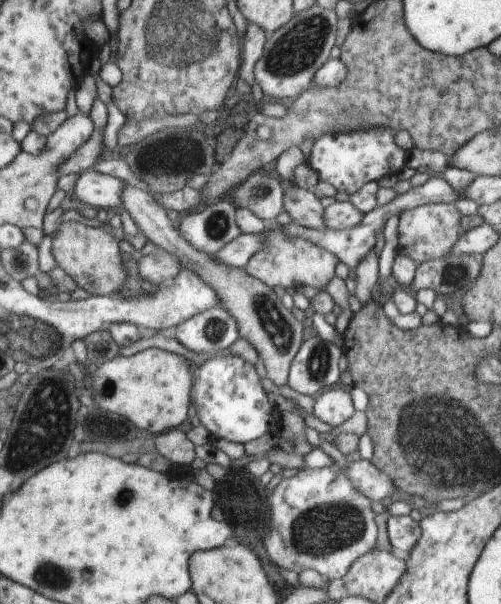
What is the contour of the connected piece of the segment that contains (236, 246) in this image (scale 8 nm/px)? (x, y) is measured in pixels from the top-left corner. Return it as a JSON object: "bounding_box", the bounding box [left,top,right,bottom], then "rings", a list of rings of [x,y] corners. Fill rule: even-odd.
{"bounding_box":[213,232,263,268],"rings":[[[263,232],[260,234],[239,234],[237,239],[228,243],[213,256],[222,264],[236,268],[245,268],[251,257],[261,250],[263,246]]]}

